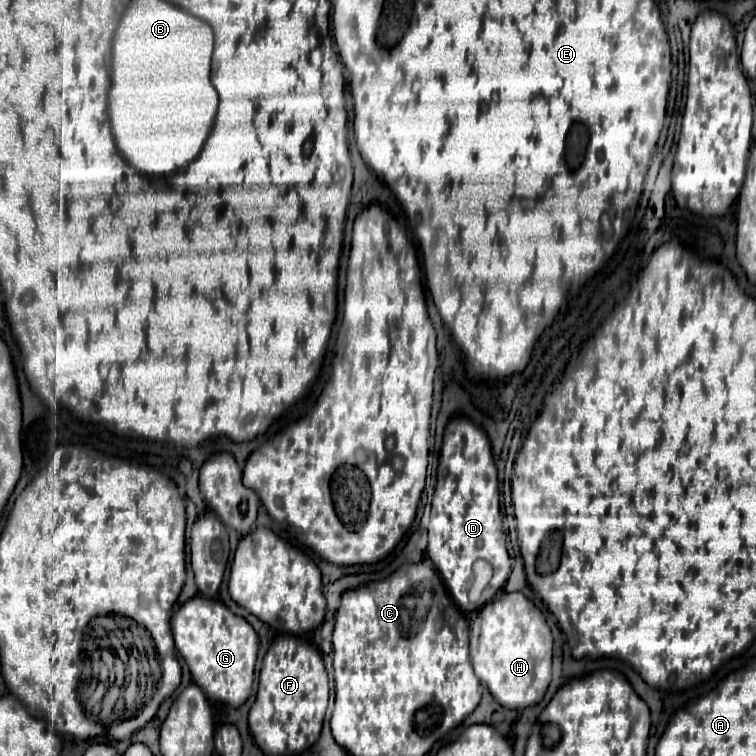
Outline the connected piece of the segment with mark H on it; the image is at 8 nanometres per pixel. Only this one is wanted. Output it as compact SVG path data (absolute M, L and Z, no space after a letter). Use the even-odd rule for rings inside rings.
M505 593L487 603L471 623L471 659L473 669L479 681L489 689L493 699L505 709L523 711L531 705L537 705L551 683L551 657L553 657L553 637L543 613L523 595L523 593Z

